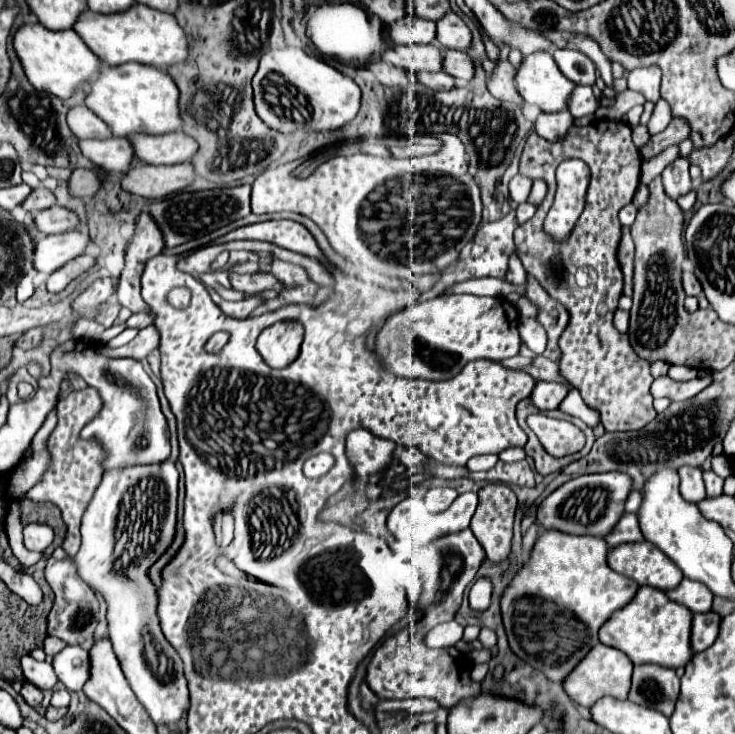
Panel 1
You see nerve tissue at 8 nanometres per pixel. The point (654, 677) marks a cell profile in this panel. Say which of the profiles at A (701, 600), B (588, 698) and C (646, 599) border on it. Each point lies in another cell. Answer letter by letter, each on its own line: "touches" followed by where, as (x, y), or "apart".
A: apart
B: touches (630, 683)
C: touches (656, 664)

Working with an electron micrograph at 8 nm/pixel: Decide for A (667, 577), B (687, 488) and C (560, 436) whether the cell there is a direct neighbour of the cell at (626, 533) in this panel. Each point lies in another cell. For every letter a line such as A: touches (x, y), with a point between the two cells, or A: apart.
A: touches (627, 542)
B: apart
C: apart

